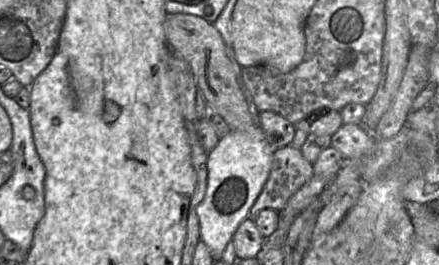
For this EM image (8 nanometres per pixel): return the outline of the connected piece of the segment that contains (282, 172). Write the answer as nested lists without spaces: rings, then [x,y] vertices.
[[[287,145],[274,150],[268,179],[252,205],[248,218],[254,221],[265,208],[281,211],[290,197],[313,175],[313,164],[304,158],[301,149]]]

